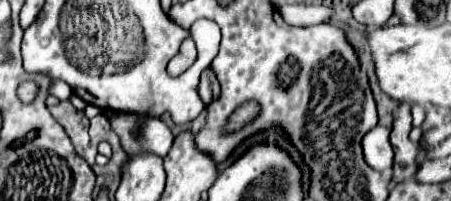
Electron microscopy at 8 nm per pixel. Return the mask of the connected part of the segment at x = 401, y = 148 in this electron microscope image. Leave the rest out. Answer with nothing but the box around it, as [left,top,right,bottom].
[390,103,418,183]

